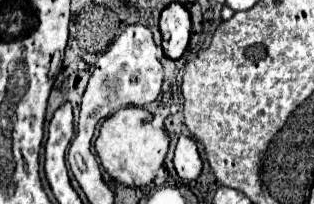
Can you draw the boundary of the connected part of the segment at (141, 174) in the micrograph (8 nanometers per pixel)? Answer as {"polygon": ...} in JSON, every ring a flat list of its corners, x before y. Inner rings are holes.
{"polygon":[[123,108,109,116,95,140,95,150,101,160,101,166,107,170,107,174,125,184,125,186,147,186,153,182,157,170,165,162,165,154,169,148,169,136,163,128,153,126,153,116,143,108]]}

